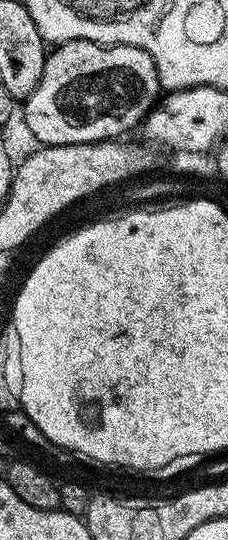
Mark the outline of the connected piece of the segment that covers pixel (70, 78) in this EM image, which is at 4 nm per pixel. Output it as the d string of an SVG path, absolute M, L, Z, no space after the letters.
M71 40L48 55L41 82L21 104L21 120L43 146L53 144L98 144L100 140L123 138L130 128L138 129L160 99L161 89L155 60L145 49L124 44L94 44Z

